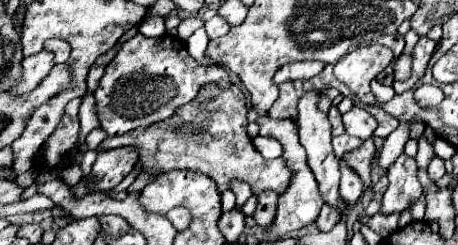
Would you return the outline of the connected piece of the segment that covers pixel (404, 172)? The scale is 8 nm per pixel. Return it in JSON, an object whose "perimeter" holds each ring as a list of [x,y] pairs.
{"perimeter":[[[402,153],[390,167],[388,167],[388,191],[382,199],[382,213],[390,215],[394,211],[410,209],[422,195],[420,181],[416,177],[418,165],[412,157]]]}

